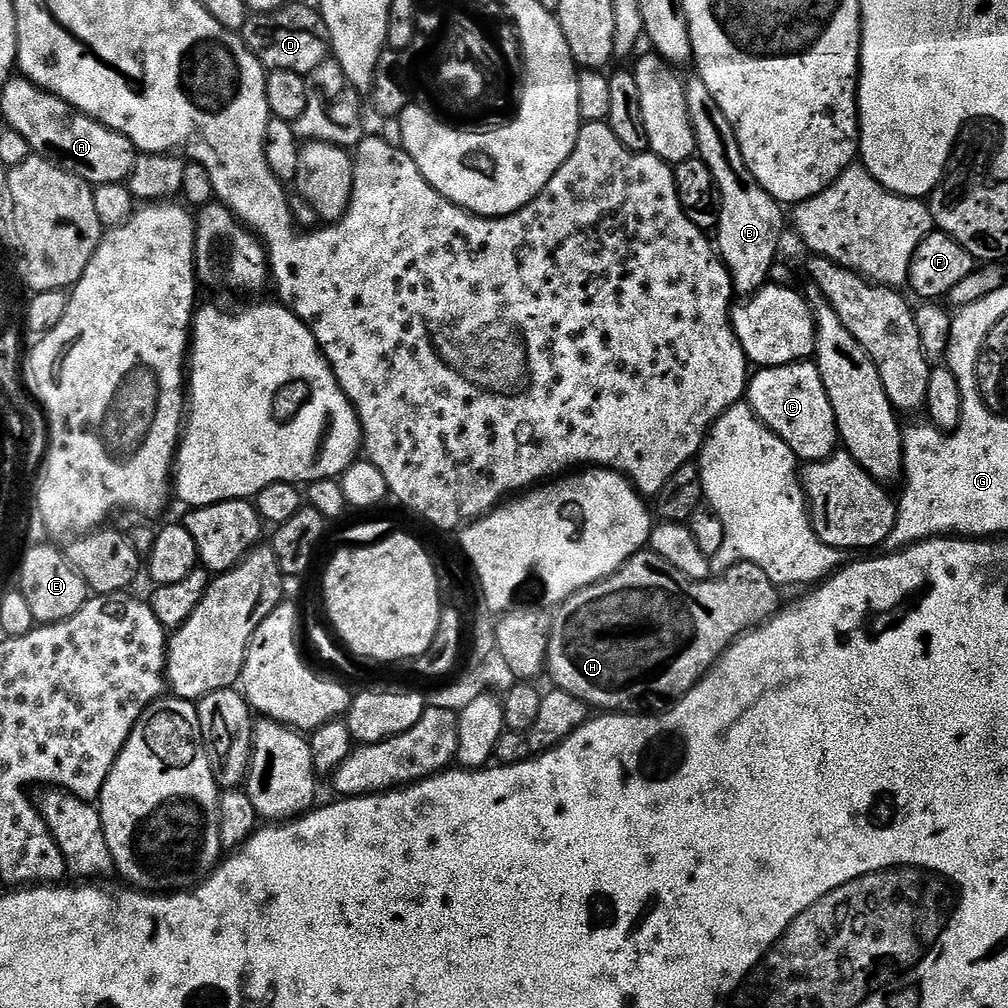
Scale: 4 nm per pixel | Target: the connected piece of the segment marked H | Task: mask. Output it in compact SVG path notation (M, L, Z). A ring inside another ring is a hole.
M645 550L637 556L631 556L619 570L607 576L605 580L586 586L575 592L570 598L566 598L564 603L555 609L552 616L552 629L548 632L547 679L552 679L551 683L566 694L574 694L574 698L581 700L589 709L603 710L608 714L635 713L637 710L643 709L640 708L643 704L654 703L656 696L660 700L672 702L686 695L719 662L724 651L738 637L743 636L749 628L763 624L771 616L776 615L782 607L781 589L772 583L772 579L766 574L766 570L762 570L762 566L754 566L754 562L739 560L734 566L727 568L725 572L713 575L711 577L713 580L696 580L693 584L691 578L686 573L679 572L678 569L679 567L676 564L664 561L659 554Z

